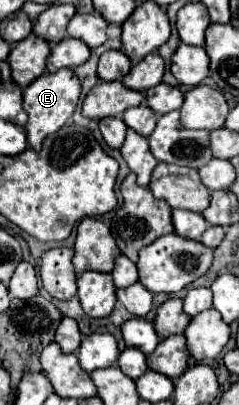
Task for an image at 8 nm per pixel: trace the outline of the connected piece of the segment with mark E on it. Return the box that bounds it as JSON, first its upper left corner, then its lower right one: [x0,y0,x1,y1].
[23,69,81,151]

